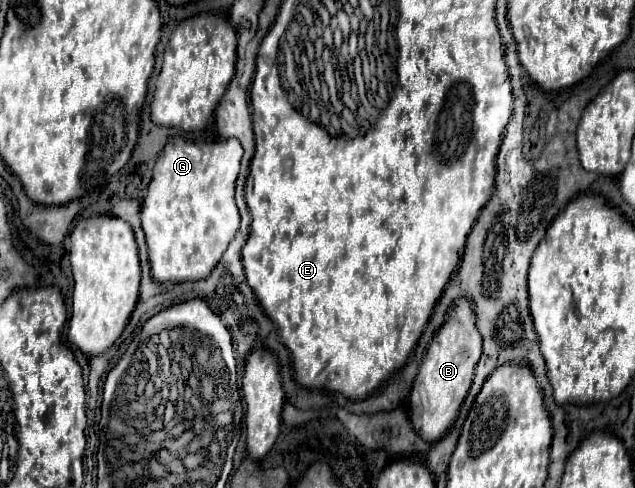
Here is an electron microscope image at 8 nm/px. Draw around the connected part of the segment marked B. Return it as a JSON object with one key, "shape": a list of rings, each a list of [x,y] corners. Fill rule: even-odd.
{"shape":[[[457,299],[447,321],[431,341],[427,355],[419,367],[419,373],[413,381],[413,391],[411,391],[413,407],[409,419],[415,433],[421,439],[435,443],[455,423],[459,409],[473,383],[473,371],[479,357],[481,357],[481,333],[475,327],[473,307],[467,299]]]}

